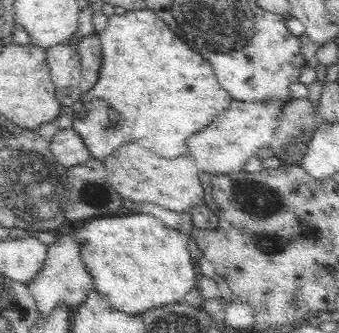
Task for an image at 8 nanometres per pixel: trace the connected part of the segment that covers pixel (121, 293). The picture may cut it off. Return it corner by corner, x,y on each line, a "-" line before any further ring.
136,213
126,217
91,218
83,223
84,227
72,233
72,240
78,245
84,267
92,276
95,291
111,303
114,310
128,315
144,313
152,307
184,301
184,297
197,288
198,267
186,248
187,242
180,231
166,226
156,216

